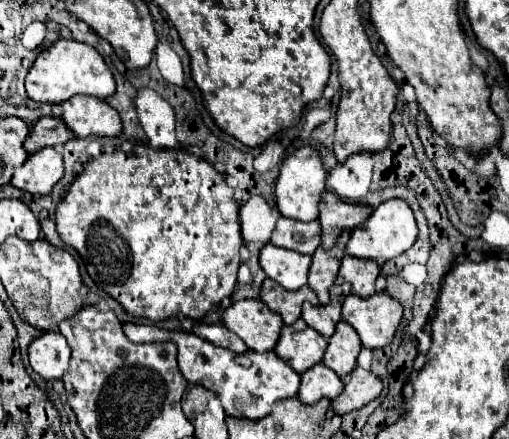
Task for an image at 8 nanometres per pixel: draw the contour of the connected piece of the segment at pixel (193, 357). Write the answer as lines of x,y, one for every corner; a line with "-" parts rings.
124,324
124,334
132,342
160,342
160,340
174,340
178,346
178,366
184,378
192,384
200,384
222,398
222,406
228,416
234,418
250,418
258,420
270,414
272,404
276,400
284,398
294,398
298,394
300,386
300,374
292,370
286,362
282,362
274,352
246,352
242,356
214,346
208,340
196,336
196,334
186,334
186,332
168,332
168,330
158,330
156,326
144,326
144,324

